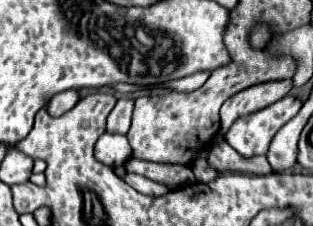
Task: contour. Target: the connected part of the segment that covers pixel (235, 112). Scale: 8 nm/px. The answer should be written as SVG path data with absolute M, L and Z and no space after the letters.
M292 79L282 81L270 81L270 83L258 83L254 87L248 87L236 95L232 95L224 107L220 108L220 134L224 137L234 119L244 117L248 113L254 113L258 109L264 109L272 105L274 101L286 97L290 89L294 87Z

